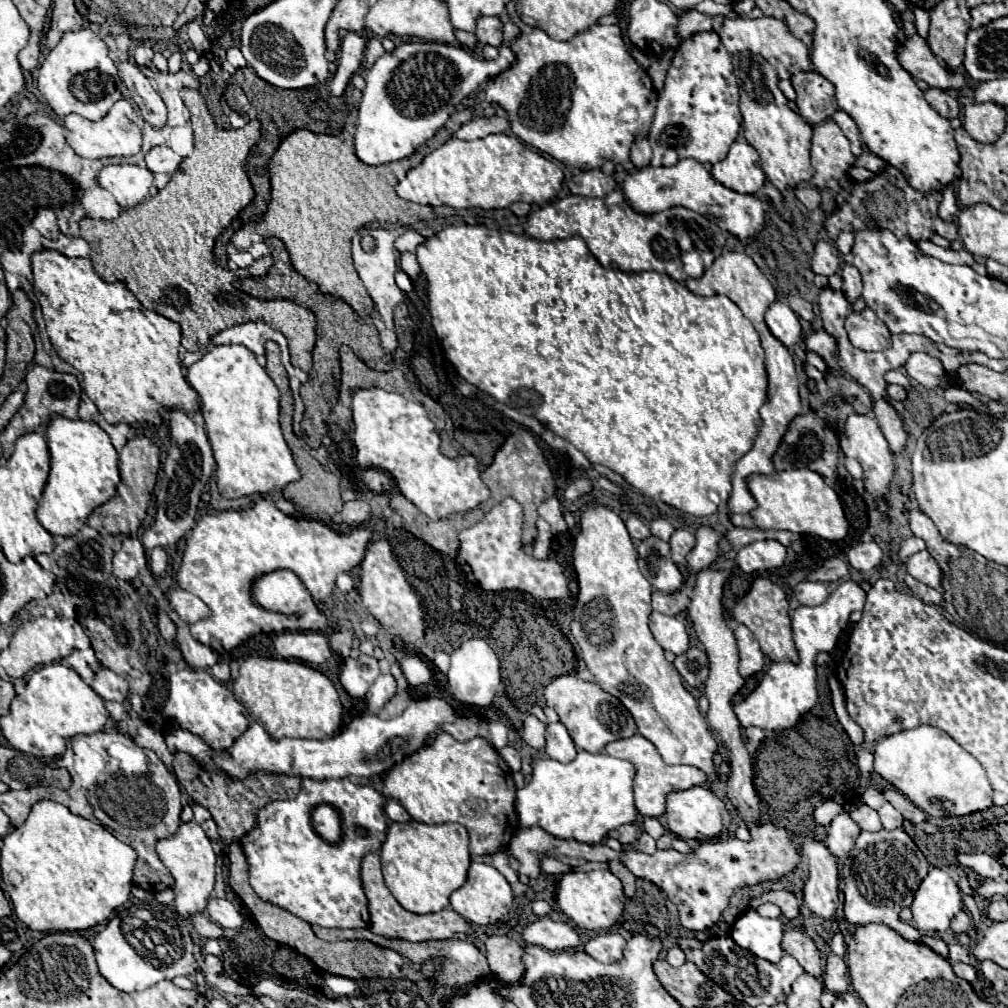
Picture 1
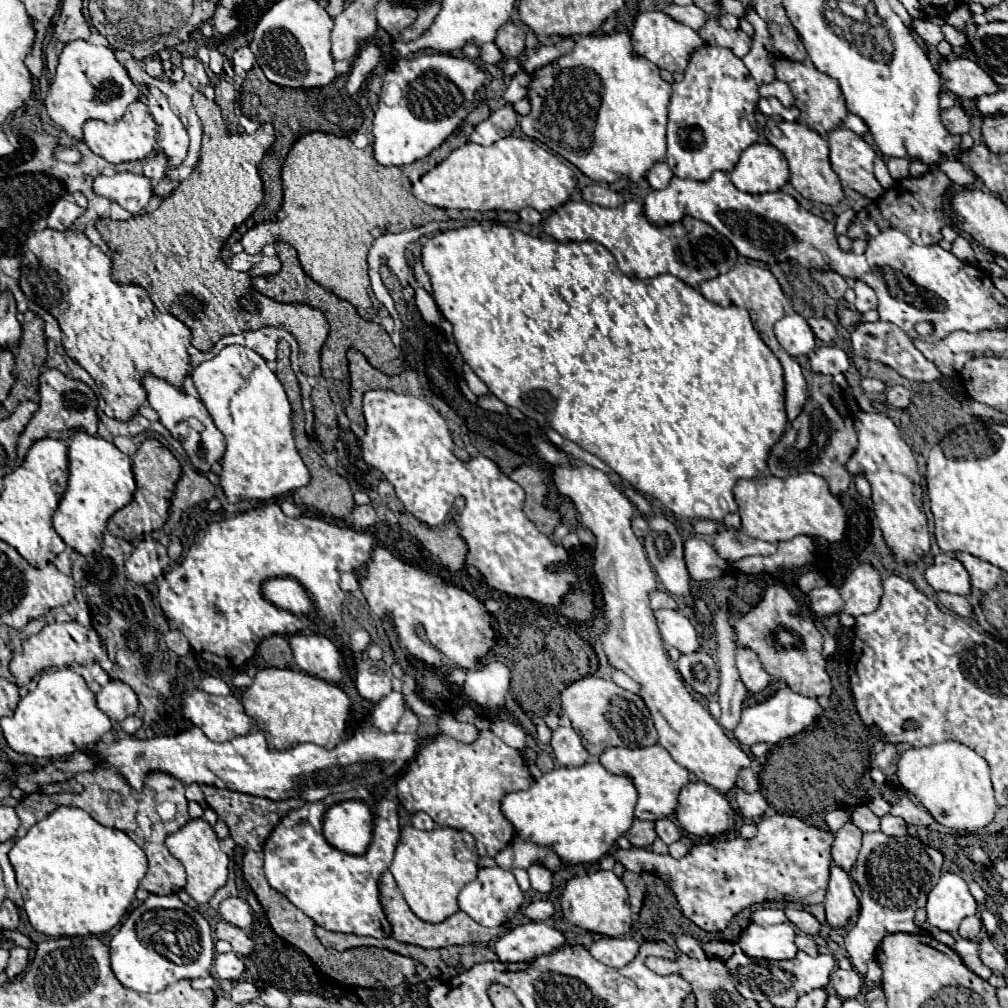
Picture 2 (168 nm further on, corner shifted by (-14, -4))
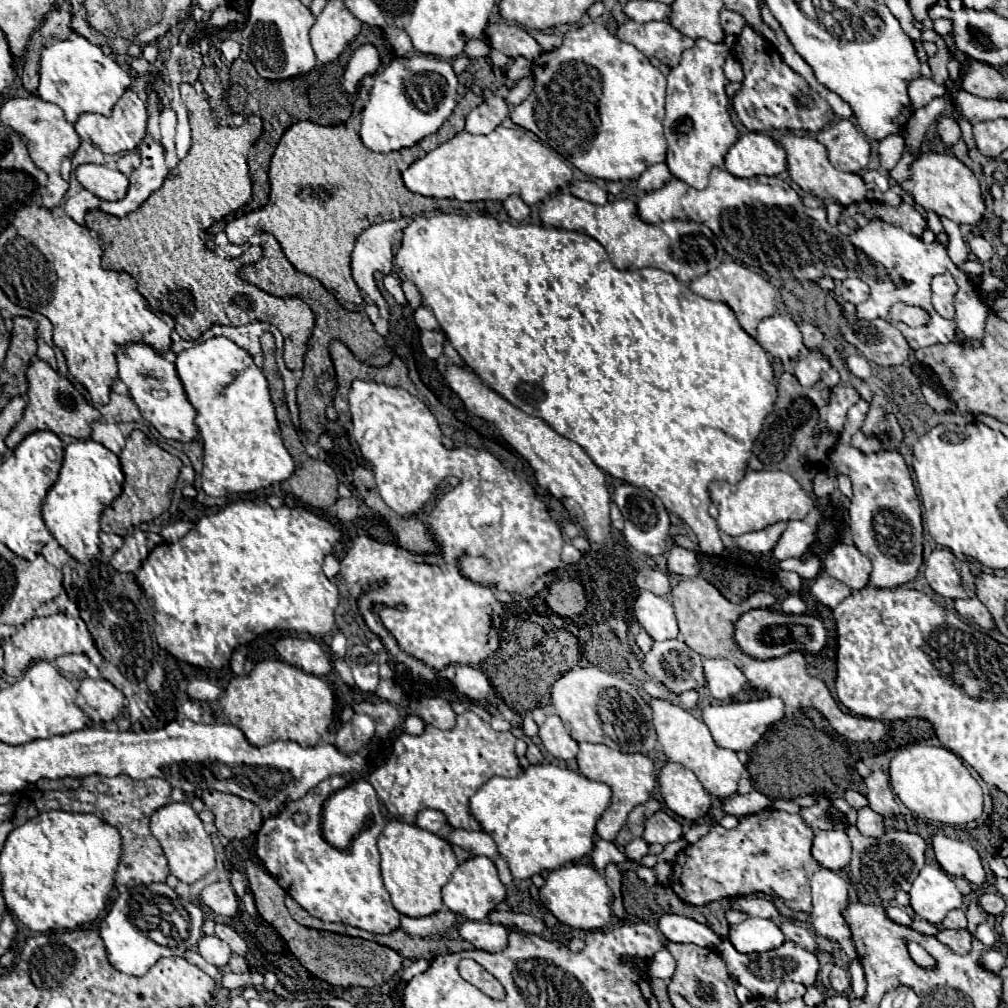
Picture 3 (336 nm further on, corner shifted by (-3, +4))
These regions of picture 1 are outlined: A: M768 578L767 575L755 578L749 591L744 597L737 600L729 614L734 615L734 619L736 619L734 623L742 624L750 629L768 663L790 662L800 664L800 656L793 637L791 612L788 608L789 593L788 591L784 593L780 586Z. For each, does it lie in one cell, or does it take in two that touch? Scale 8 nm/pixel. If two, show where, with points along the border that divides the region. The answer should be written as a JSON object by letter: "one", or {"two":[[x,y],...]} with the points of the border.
{"A":"one"}

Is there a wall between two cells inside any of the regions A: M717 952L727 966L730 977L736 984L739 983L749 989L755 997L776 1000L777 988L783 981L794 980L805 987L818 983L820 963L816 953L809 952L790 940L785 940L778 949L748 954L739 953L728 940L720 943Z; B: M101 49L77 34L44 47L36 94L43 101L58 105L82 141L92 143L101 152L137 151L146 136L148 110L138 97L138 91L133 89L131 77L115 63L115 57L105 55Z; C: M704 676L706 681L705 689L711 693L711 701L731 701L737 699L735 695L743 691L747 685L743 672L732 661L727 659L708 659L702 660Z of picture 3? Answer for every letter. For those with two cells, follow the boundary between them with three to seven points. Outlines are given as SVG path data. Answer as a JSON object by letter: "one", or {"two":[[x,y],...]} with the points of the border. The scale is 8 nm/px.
{"A":"one","B":{"two":[[132,87],[128,88],[112,106],[109,116],[96,112],[84,112],[74,123]]},"C":"one"}

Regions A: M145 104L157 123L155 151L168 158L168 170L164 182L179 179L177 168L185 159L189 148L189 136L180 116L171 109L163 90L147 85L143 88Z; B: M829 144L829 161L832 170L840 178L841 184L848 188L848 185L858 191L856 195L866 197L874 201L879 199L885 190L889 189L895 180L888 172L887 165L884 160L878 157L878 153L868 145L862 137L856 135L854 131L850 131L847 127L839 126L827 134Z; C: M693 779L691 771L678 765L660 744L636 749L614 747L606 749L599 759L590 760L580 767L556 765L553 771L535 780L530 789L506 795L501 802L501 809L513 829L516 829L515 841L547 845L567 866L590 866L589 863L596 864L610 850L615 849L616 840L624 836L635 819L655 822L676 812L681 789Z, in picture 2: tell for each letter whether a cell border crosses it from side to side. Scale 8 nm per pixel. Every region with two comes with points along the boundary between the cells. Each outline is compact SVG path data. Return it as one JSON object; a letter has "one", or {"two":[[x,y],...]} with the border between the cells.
{"A":"one","B":{"two":[[877,156],[872,164],[873,175],[884,190]]},"C":{"two":[[599,759],[609,771],[626,773],[631,779],[637,793],[633,811],[635,818]]}}

